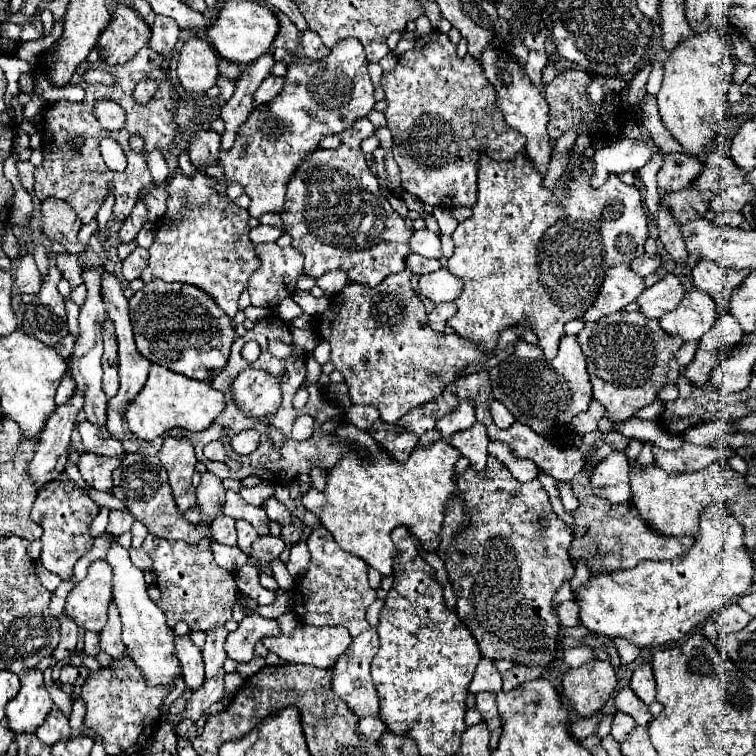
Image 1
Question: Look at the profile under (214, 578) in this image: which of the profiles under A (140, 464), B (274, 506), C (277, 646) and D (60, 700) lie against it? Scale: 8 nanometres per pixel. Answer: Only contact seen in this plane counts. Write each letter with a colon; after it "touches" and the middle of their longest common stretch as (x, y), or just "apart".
A: touches (184, 541)
B: apart
C: apart
D: apart

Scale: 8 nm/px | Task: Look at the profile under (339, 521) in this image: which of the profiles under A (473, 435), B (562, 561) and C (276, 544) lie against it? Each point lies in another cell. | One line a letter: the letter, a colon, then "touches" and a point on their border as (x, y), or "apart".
A: touches (454, 447)
B: touches (443, 510)
C: apart

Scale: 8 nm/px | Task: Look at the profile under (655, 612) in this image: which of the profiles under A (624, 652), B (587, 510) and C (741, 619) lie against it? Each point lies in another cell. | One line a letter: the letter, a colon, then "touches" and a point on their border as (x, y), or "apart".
A: touches (628, 640)
B: touches (645, 560)
C: touches (723, 606)

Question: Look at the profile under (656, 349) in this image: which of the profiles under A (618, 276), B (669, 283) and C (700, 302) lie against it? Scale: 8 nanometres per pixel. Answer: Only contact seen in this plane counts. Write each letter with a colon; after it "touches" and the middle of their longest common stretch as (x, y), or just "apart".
A: touches (604, 316)
B: touches (648, 316)
C: touches (669, 334)

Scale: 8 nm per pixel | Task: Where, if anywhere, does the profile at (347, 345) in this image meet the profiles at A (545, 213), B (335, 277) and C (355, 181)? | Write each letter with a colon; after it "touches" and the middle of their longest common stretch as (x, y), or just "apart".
A: touches (497, 338)
B: touches (340, 289)
C: touches (379, 282)

